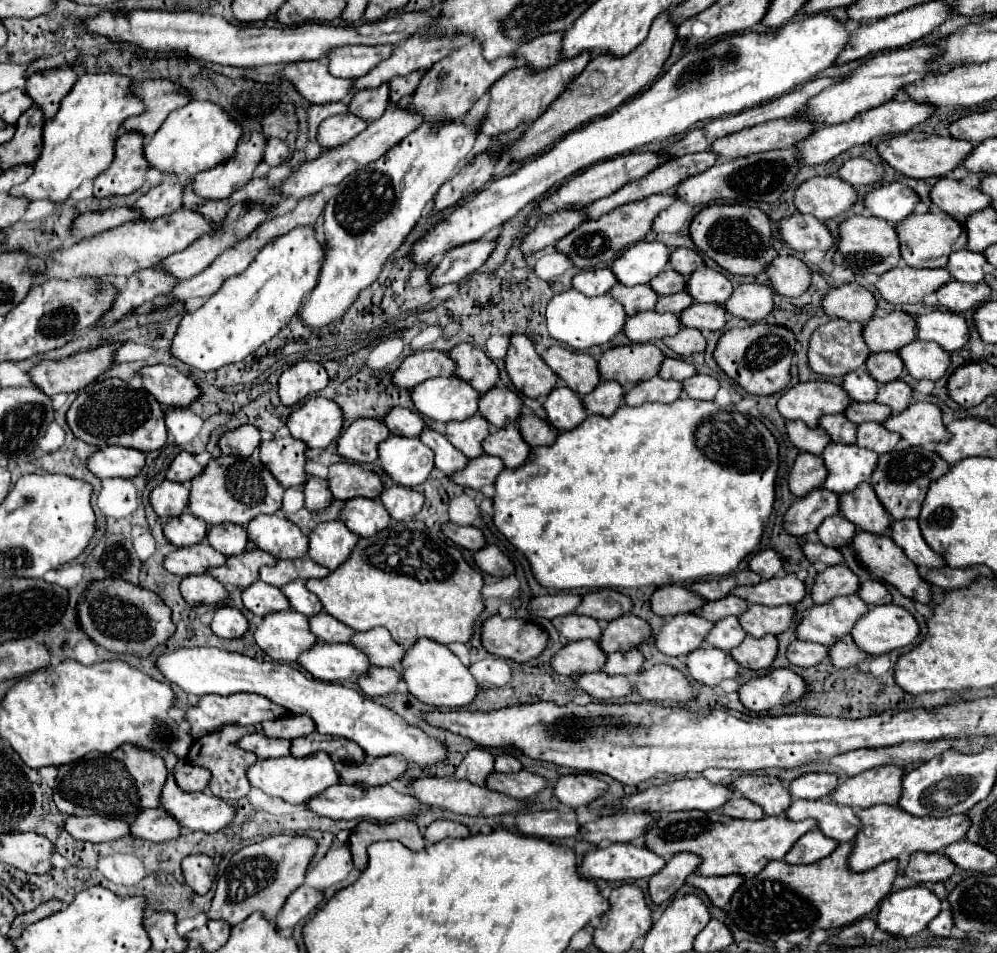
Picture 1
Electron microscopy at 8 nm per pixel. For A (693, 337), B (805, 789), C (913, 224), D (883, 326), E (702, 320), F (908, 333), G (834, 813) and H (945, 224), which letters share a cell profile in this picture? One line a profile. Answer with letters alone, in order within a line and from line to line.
A
B
C H
D F
E
G

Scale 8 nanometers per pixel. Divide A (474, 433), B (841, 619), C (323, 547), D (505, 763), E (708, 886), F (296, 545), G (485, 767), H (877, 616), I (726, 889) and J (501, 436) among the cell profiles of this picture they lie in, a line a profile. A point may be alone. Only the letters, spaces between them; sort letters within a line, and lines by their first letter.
A
B
C
D
E I
F
G
H
J

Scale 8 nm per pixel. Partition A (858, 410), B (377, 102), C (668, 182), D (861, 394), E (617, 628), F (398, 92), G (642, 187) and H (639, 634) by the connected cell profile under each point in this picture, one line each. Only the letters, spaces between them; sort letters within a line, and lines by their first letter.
A
B
C G
D
E H
F

